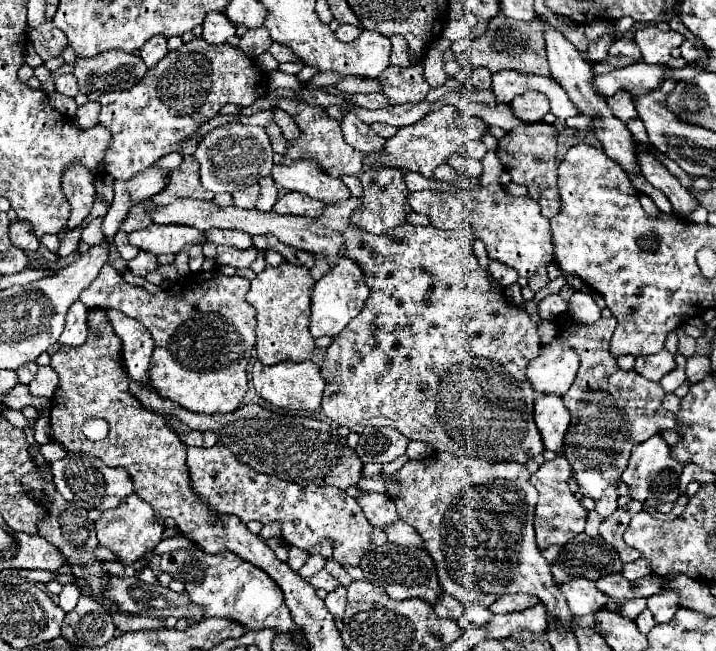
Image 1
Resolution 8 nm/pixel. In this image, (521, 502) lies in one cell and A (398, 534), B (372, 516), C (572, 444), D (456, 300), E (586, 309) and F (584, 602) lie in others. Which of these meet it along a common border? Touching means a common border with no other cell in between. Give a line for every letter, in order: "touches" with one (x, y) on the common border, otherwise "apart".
A: touches (415, 529)
B: touches (394, 504)
C: apart
D: touches (479, 458)
E: apart
F: touches (566, 601)

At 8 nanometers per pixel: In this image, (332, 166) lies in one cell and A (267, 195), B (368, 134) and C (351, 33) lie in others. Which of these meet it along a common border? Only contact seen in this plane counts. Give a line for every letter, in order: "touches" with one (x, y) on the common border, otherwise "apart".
A: apart
B: touches (348, 143)
C: apart

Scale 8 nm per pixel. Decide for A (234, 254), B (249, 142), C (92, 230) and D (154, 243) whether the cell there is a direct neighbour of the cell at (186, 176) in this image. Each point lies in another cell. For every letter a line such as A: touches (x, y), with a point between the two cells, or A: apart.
A: apart
B: touches (199, 176)
C: apart
D: apart

